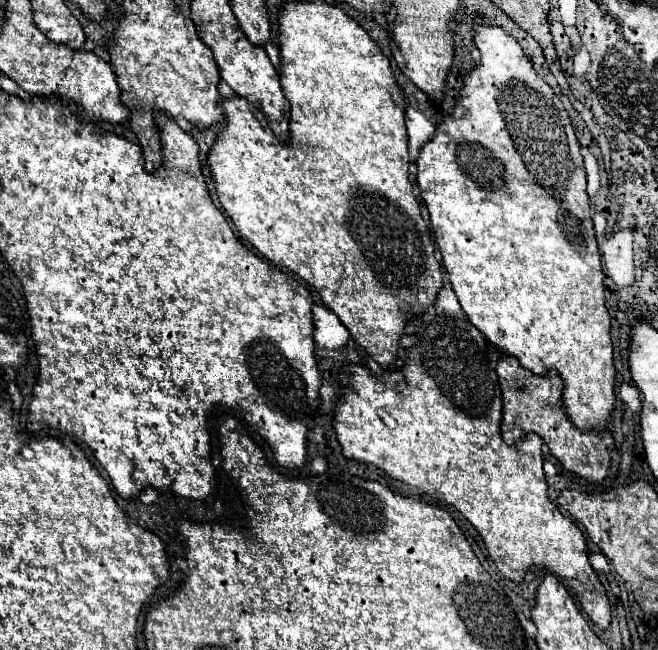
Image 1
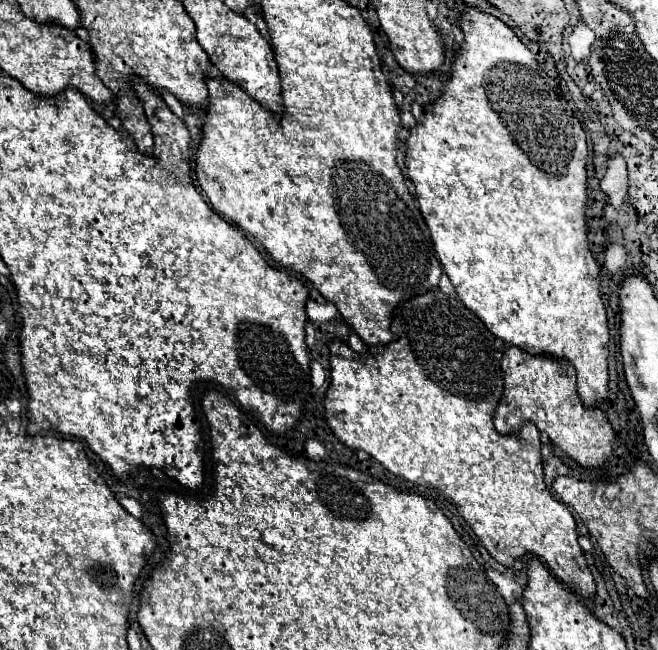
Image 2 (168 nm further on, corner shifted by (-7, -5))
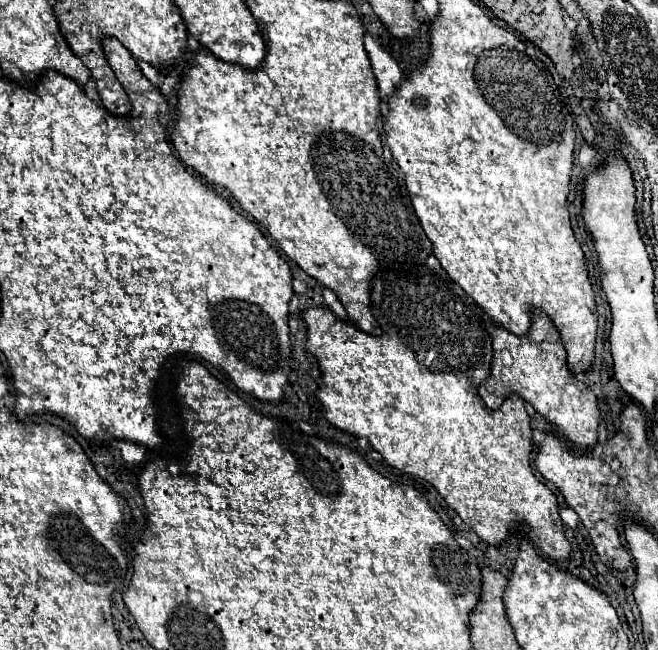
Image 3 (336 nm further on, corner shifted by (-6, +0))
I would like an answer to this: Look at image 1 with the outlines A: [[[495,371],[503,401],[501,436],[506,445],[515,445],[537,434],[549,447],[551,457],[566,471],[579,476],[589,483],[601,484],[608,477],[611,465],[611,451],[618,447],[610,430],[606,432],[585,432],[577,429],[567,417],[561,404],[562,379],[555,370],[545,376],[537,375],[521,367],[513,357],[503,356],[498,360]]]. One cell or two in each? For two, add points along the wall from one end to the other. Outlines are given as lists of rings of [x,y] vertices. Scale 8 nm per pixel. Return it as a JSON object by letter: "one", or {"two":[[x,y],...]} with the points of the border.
{"A":"one"}

